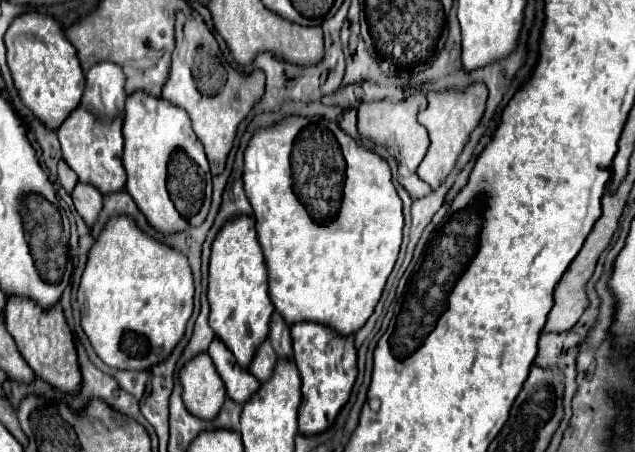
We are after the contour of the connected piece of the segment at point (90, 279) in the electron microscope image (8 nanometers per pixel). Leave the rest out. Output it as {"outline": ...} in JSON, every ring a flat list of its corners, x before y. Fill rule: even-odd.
{"outline":[[116,216,106,224,104,232,94,242,88,254,86,270,82,274,78,288,82,330,104,364,116,370,152,370,152,366,156,366,156,362,164,362,164,358,168,358,168,354,172,354,182,340,186,324,192,316,192,298,194,284,186,256,144,234,138,226,134,226,132,218]]}

